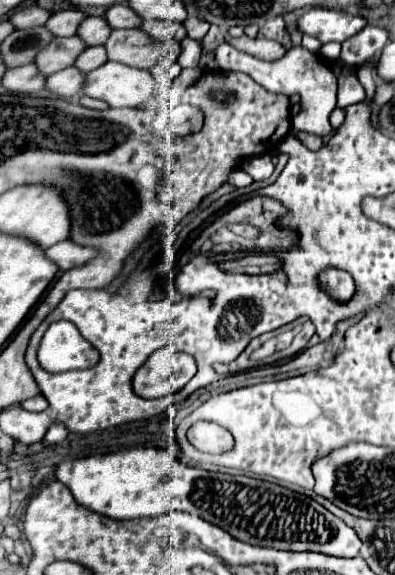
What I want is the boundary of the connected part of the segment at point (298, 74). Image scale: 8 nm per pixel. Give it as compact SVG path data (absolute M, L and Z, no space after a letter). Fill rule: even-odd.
M222 42L214 50L214 60L216 60L218 68L230 68L230 70L246 72L266 92L274 92L274 94L294 94L294 92L298 92L302 96L302 112L292 120L292 128L294 130L312 132L312 134L316 134L320 138L330 136L333 128L330 124L329 117L336 107L338 76L332 70L330 64L322 62L322 58L318 54L306 50L304 46L298 46L298 48L290 48L280 60L266 62L266 60L258 60L258 58L254 58L250 54L244 54L240 50L232 48L228 42Z

